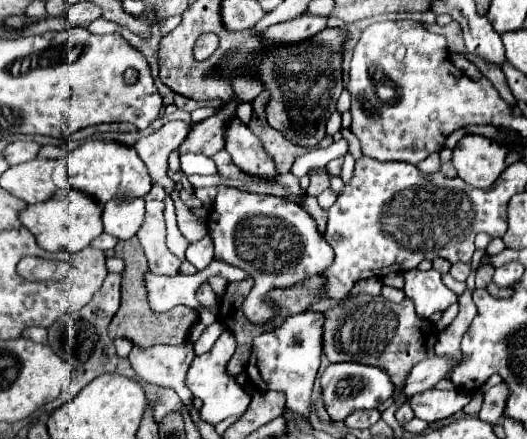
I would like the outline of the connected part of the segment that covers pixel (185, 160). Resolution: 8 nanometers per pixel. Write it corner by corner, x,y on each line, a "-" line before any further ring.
183,153
179,157
179,163
181,163
181,171
185,175
191,175
191,173
199,173
199,175
215,175
215,163
211,161
211,157
207,155
197,155
197,153

